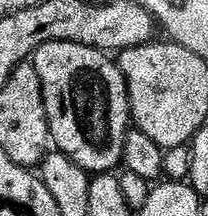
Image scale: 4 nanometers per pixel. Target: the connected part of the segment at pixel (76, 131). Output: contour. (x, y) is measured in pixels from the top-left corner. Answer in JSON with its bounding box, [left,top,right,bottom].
[32,42,132,172]

